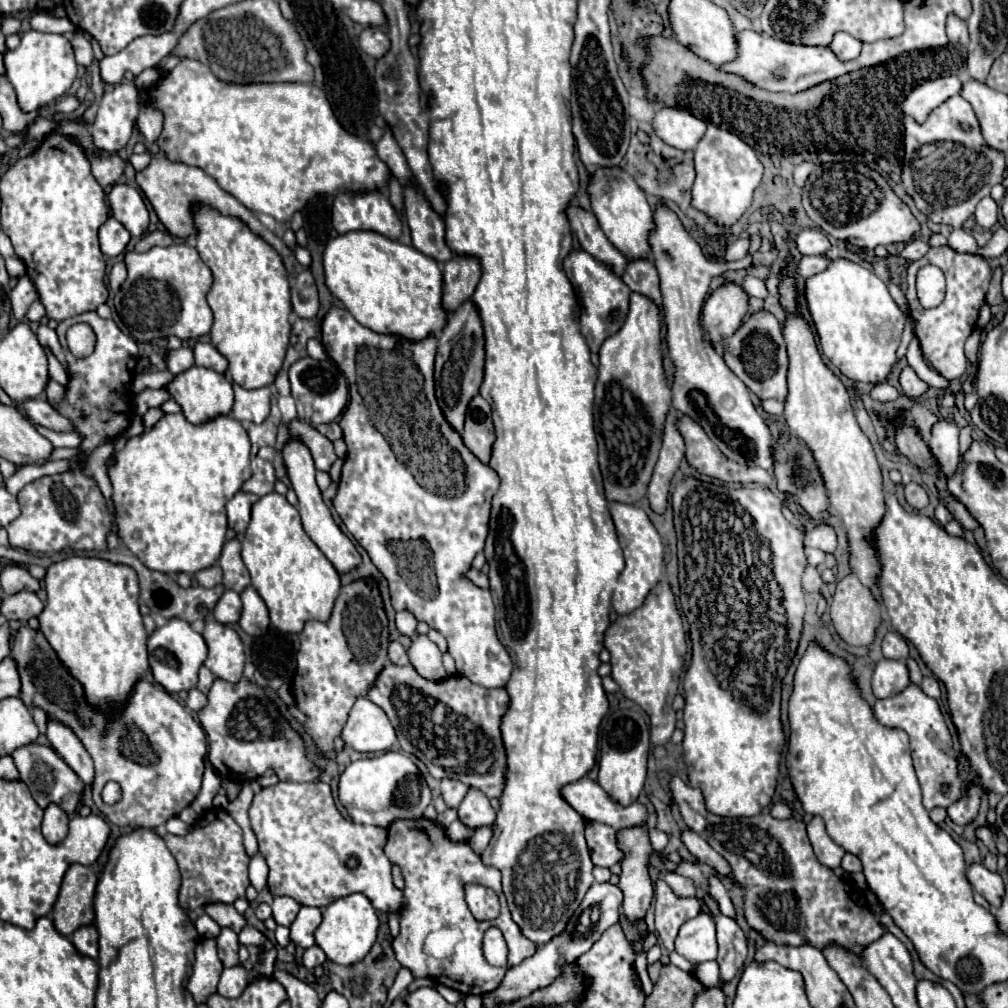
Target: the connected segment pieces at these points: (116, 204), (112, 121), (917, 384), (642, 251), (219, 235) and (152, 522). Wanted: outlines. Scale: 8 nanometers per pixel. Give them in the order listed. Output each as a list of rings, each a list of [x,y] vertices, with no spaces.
[[[114,184],[108,194],[112,216],[124,224],[132,236],[142,236],[148,230],[148,208],[140,192],[128,184]]]
[[[134,82],[116,84],[106,90],[96,120],[90,124],[94,144],[108,154],[122,150],[132,136],[138,112],[138,88]]]
[[[907,365],[899,376],[902,392],[908,397],[918,397],[928,390],[928,384],[921,380],[914,370]]]
[[[598,170],[588,182],[592,212],[606,234],[606,238],[628,258],[628,256],[648,256],[652,260],[652,252],[648,252],[648,236],[652,234],[652,208],[646,200],[646,194],[634,182],[632,176],[620,170]]]
[[[196,206],[194,222],[198,228],[196,248],[214,276],[208,292],[208,304],[214,312],[210,340],[228,360],[228,372],[236,384],[242,388],[270,386],[282,368],[290,338],[288,314],[292,306],[282,258],[238,218],[222,216],[208,206]]]
[[[164,414],[150,430],[130,438],[126,446],[114,454],[114,464],[108,466],[114,522],[120,542],[130,548],[144,566],[164,574],[196,574],[210,568],[220,558],[226,540],[226,502],[240,490],[250,474],[250,440],[238,420],[218,416],[194,426],[182,414]]]

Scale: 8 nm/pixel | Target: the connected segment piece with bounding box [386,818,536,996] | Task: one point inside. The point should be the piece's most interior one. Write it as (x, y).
(439, 938)

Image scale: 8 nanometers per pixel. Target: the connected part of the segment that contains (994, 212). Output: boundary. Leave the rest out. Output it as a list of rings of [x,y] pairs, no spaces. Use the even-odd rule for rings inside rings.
[[[986,196],[986,198],[982,198],[982,200],[978,202],[974,216],[976,216],[976,222],[978,222],[980,226],[992,228],[992,226],[998,222],[998,204],[996,204],[990,196]]]

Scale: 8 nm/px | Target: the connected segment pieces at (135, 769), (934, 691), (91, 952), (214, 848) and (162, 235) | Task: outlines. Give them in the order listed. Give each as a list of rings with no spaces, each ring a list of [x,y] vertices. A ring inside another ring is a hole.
[[[22,624],[18,630],[12,632],[10,644],[12,644],[10,656],[18,666],[18,674],[22,682],[22,694],[20,694],[22,702],[28,706],[28,710],[32,710],[34,706],[42,708],[50,720],[66,724],[80,738],[80,742],[84,744],[84,748],[88,750],[96,766],[96,778],[92,784],[94,804],[112,824],[120,828],[154,830],[164,826],[168,818],[178,816],[186,806],[190,806],[190,802],[196,798],[202,784],[208,740],[202,726],[192,718],[192,714],[184,706],[180,706],[178,700],[174,700],[162,686],[138,680],[130,696],[126,698],[124,706],[114,706],[108,712],[104,712],[88,704],[82,684],[68,672],[68,668],[64,668],[64,664],[60,664],[60,658],[56,656],[56,652],[52,652],[52,646],[48,644],[46,636],[40,630],[32,630]],[[108,780],[116,780],[122,786],[122,800],[114,806],[104,804],[100,798],[102,786]]]
[[[924,678],[922,684],[920,684],[920,688],[922,688],[922,692],[924,692],[926,696],[940,698],[940,684],[938,684],[936,678]]]
[[[90,924],[90,926],[82,926],[78,928],[74,934],[72,934],[72,944],[76,946],[76,950],[92,960],[98,958],[98,932],[96,932],[96,926]]]
[[[200,818],[186,836],[174,836],[168,832],[160,836],[178,862],[182,874],[178,902],[186,912],[202,910],[206,904],[214,902],[234,904],[234,900],[244,898],[250,884],[249,857],[242,844],[242,828],[234,822],[234,818]]]
[[[154,230],[150,234],[146,234],[138,244],[136,244],[136,252],[148,252],[154,246],[170,246],[172,244],[172,236],[168,232],[160,232]]]

